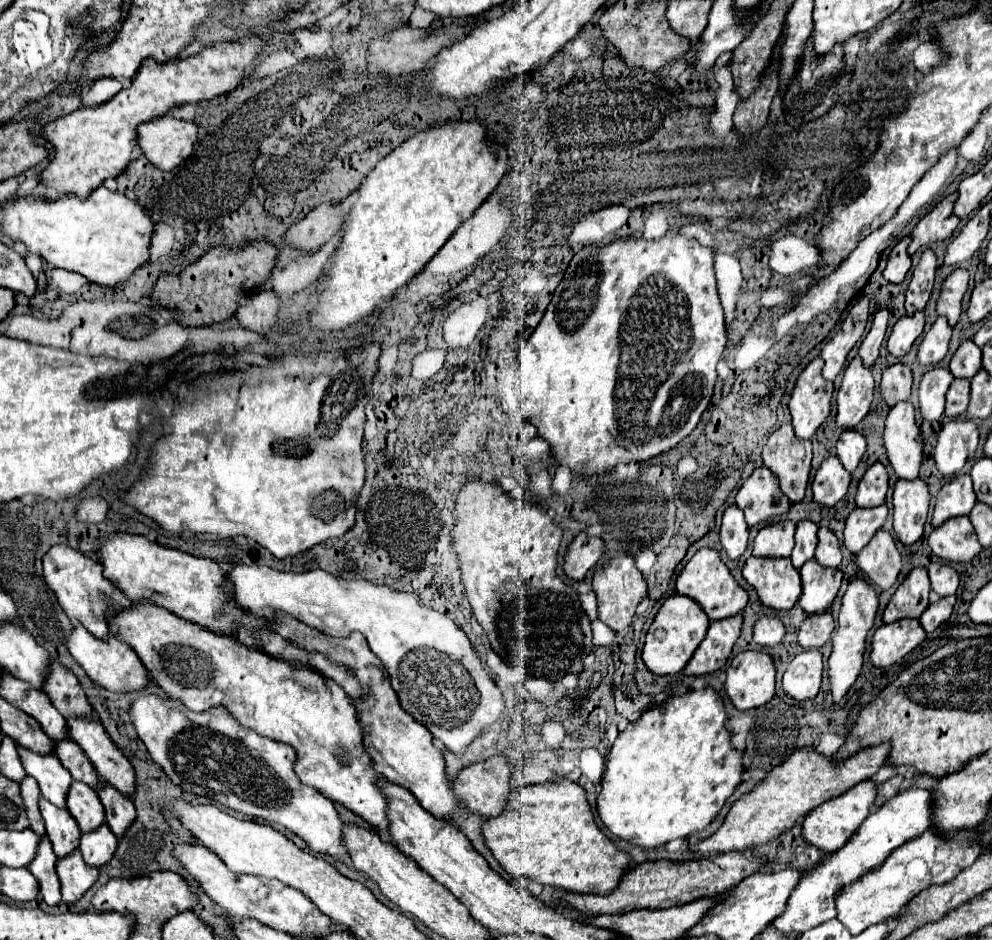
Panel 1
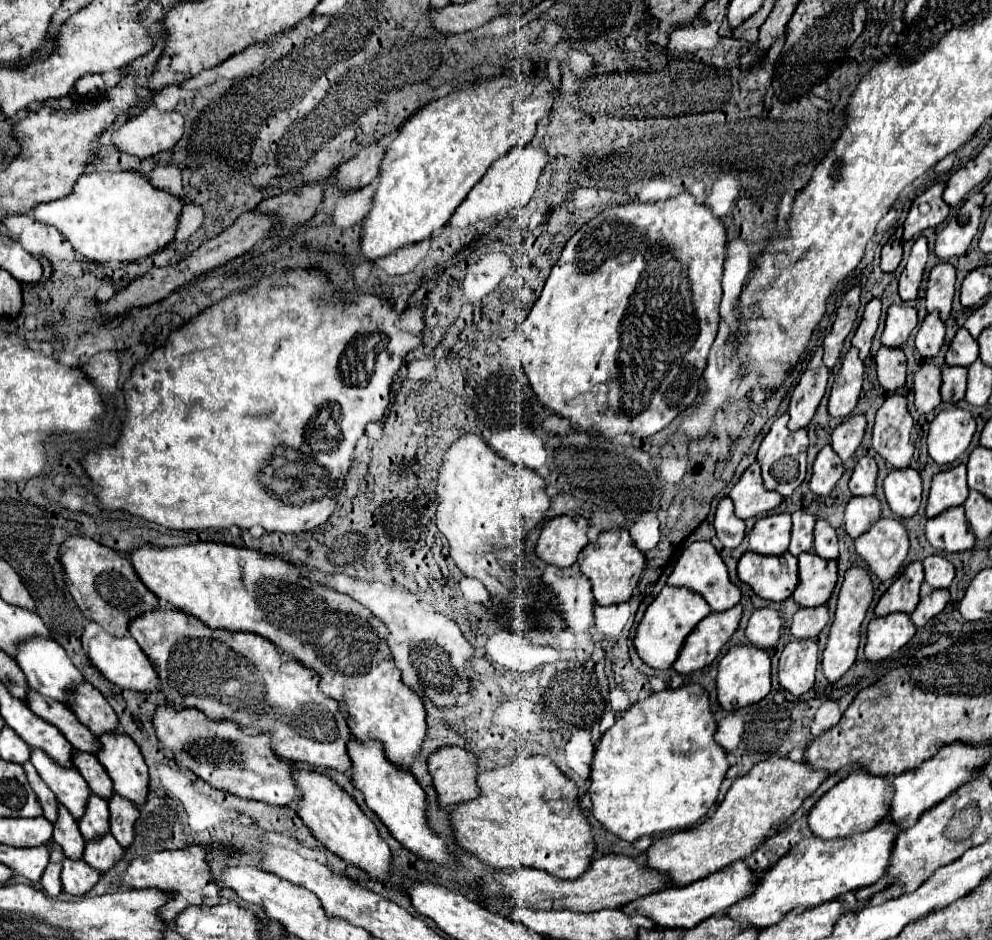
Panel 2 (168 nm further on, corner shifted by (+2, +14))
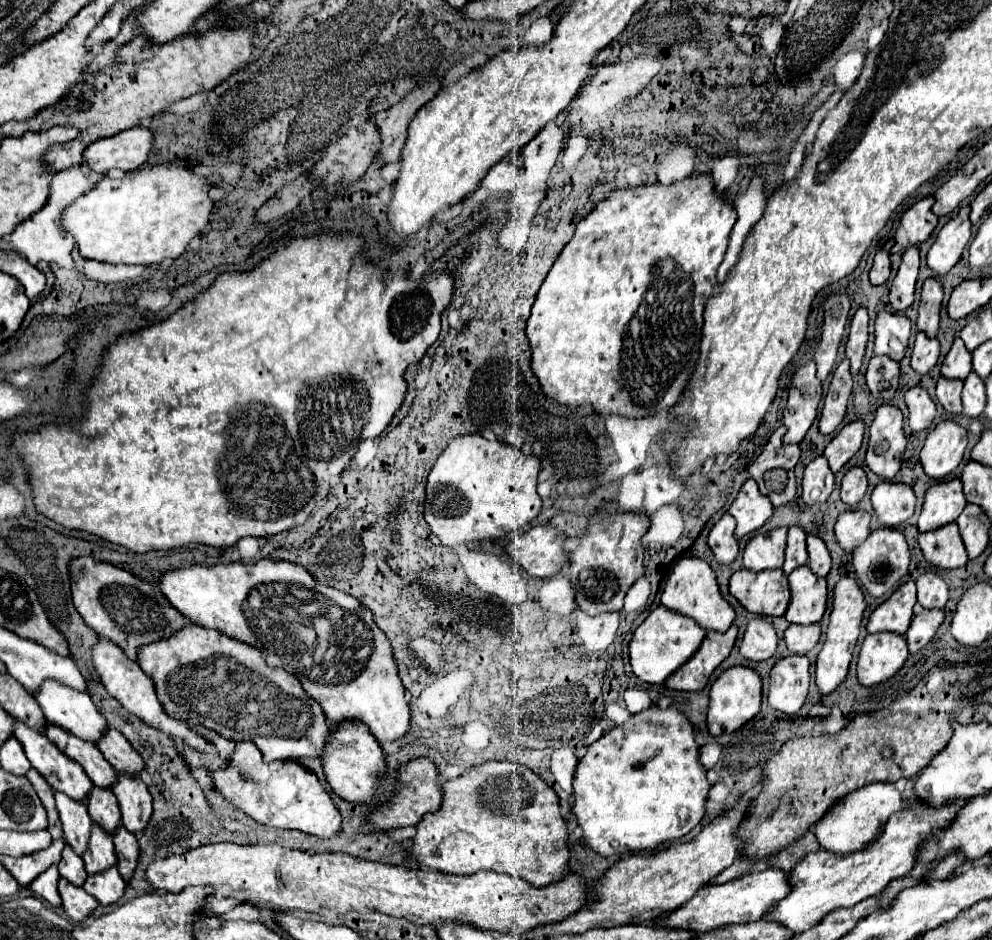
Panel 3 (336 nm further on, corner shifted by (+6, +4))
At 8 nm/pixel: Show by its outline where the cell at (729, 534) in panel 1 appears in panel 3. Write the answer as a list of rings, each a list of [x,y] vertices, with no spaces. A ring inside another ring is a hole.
[[[726,512],[716,522],[716,526],[708,536],[708,546],[720,564],[730,564],[738,556],[738,542],[734,538],[734,528],[736,528],[736,520]]]

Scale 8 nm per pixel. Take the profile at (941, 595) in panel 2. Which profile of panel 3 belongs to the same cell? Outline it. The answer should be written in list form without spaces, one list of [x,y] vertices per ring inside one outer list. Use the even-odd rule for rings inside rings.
[[[922,610],[912,618],[912,624],[906,632],[910,654],[916,654],[934,638],[942,620],[944,620],[944,610]]]

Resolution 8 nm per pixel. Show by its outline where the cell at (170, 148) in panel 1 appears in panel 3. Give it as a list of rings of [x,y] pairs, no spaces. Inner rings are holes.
[[[136,126],[116,136],[92,142],[84,152],[84,162],[94,172],[108,172],[110,168],[136,170],[148,160],[150,146],[152,132]]]

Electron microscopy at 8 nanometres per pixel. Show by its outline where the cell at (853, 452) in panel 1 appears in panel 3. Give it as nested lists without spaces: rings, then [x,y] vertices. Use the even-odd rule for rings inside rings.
[[[854,420],[850,424],[846,424],[832,438],[832,442],[824,450],[824,456],[828,458],[828,464],[830,464],[832,472],[838,472],[860,450],[862,436],[864,436],[864,422]]]

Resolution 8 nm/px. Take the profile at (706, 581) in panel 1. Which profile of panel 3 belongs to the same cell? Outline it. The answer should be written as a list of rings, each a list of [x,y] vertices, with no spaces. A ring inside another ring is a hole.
[[[680,558],[666,580],[664,592],[662,592],[662,604],[682,616],[692,618],[698,626],[706,630],[716,630],[716,632],[726,632],[732,622],[734,622],[734,610],[732,606],[720,596],[716,576],[708,562],[700,558]]]

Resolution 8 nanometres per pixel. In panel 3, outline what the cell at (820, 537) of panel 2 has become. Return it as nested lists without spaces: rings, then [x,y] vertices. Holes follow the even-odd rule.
[[[808,534],[806,538],[806,550],[808,550],[808,566],[816,576],[826,576],[830,572],[830,552],[826,544],[814,536]]]

